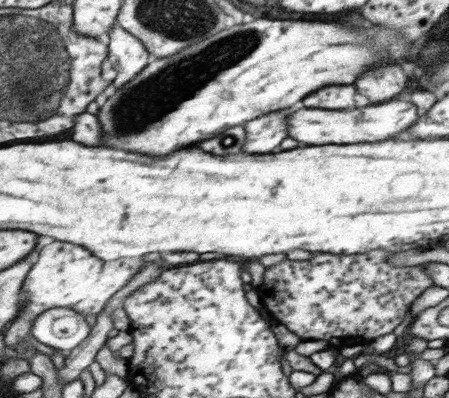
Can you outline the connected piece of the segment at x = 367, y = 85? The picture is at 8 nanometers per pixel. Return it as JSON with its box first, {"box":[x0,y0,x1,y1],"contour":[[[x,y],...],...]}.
{"box":[354,64,408,102],"contour":[[[386,64],[362,74],[362,78],[358,78],[354,84],[360,94],[366,94],[366,98],[370,98],[370,102],[386,102],[400,94],[406,82],[408,78],[398,64]]]}

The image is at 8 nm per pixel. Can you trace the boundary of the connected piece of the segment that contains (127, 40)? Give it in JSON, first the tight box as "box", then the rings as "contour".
{"box":[106,24,151,89],"contour":[[[118,24],[106,39],[109,59],[113,69],[118,73],[113,85],[118,89],[139,77],[149,64],[151,57],[137,35],[130,34],[125,27]]]}

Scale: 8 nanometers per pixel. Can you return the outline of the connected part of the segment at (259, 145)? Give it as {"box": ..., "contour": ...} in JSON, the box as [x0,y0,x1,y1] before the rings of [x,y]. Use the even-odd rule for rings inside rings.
{"box":[242,112,288,154],"contour":[[[282,112],[266,114],[262,118],[254,118],[254,122],[246,122],[246,142],[242,152],[248,154],[268,154],[272,152],[288,134]]]}

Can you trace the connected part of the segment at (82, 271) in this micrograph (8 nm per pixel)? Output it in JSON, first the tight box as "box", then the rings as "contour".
{"box":[4,242,144,350],"contour":[[[52,242],[42,248],[42,256],[30,268],[24,291],[28,295],[21,314],[5,330],[4,342],[8,348],[16,350],[17,345],[28,346],[28,336],[32,322],[50,308],[68,307],[83,316],[98,315],[112,300],[114,294],[129,284],[144,266],[140,257],[119,258],[104,261],[90,254],[86,247],[71,242]]]}

